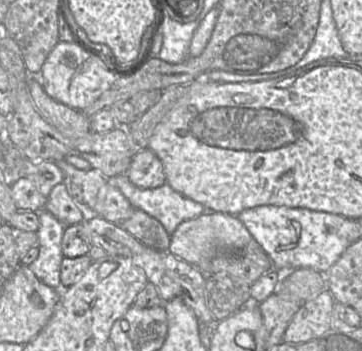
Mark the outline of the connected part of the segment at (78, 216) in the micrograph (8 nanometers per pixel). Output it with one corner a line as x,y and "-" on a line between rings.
66,181
53,187
46,198
44,209
65,226
82,223
88,216
88,212
68,193

